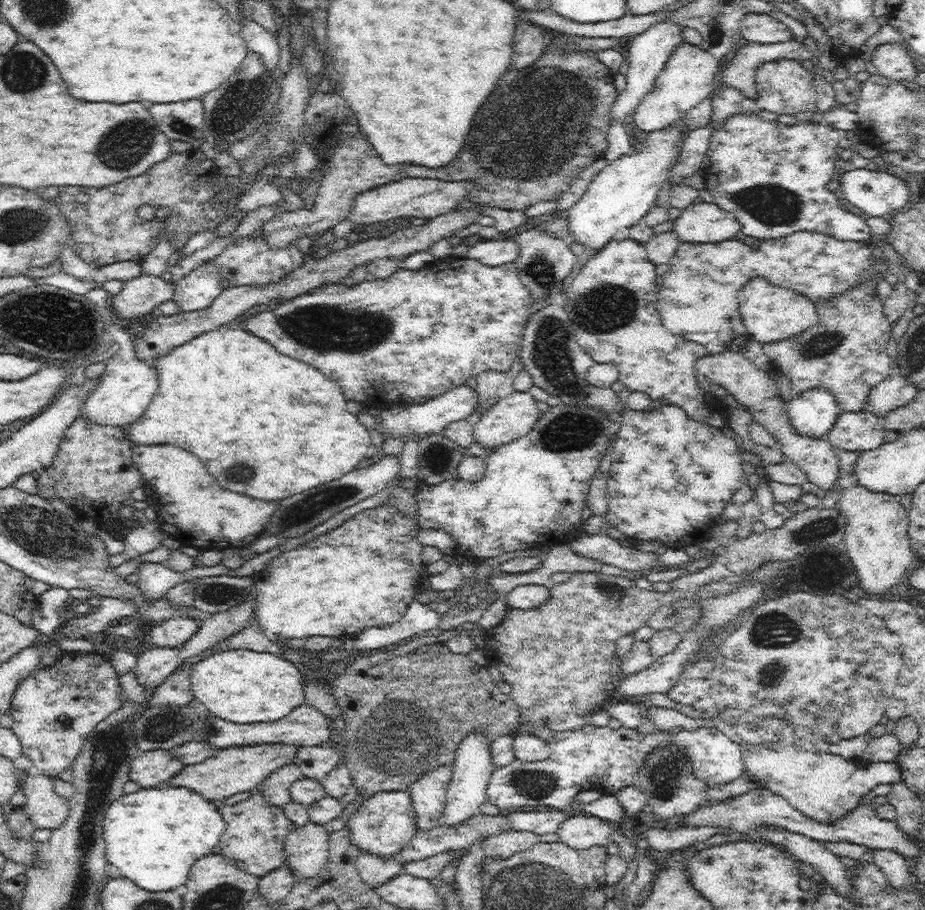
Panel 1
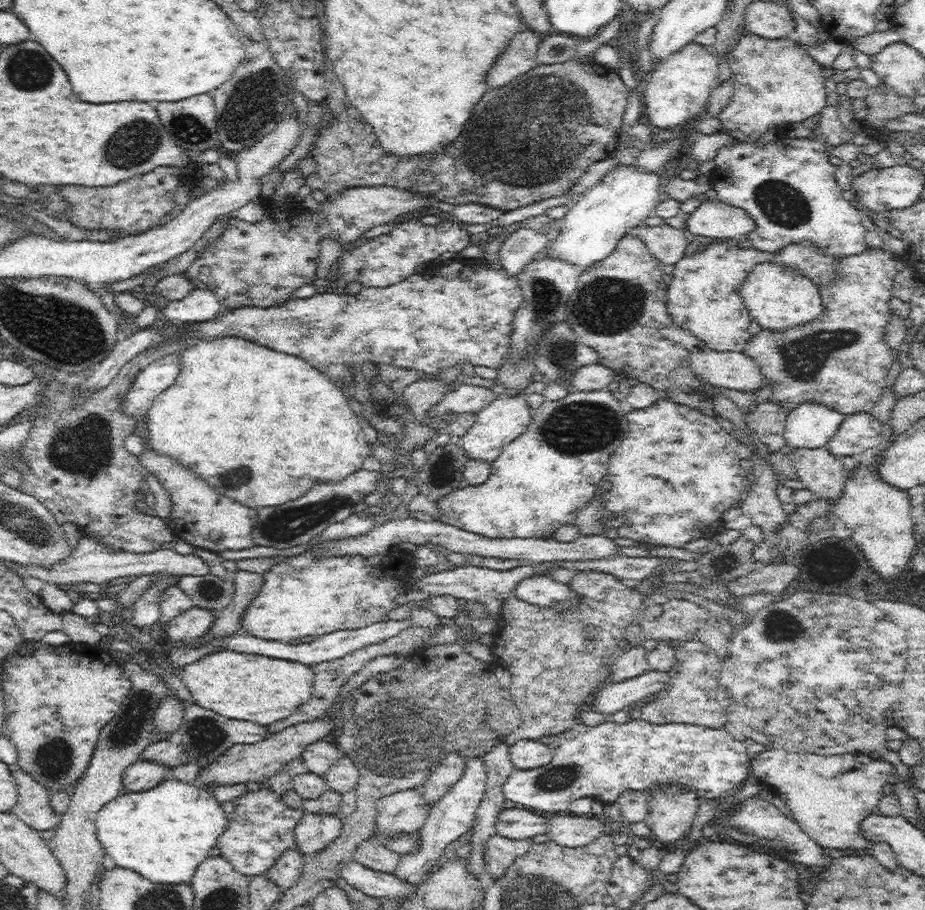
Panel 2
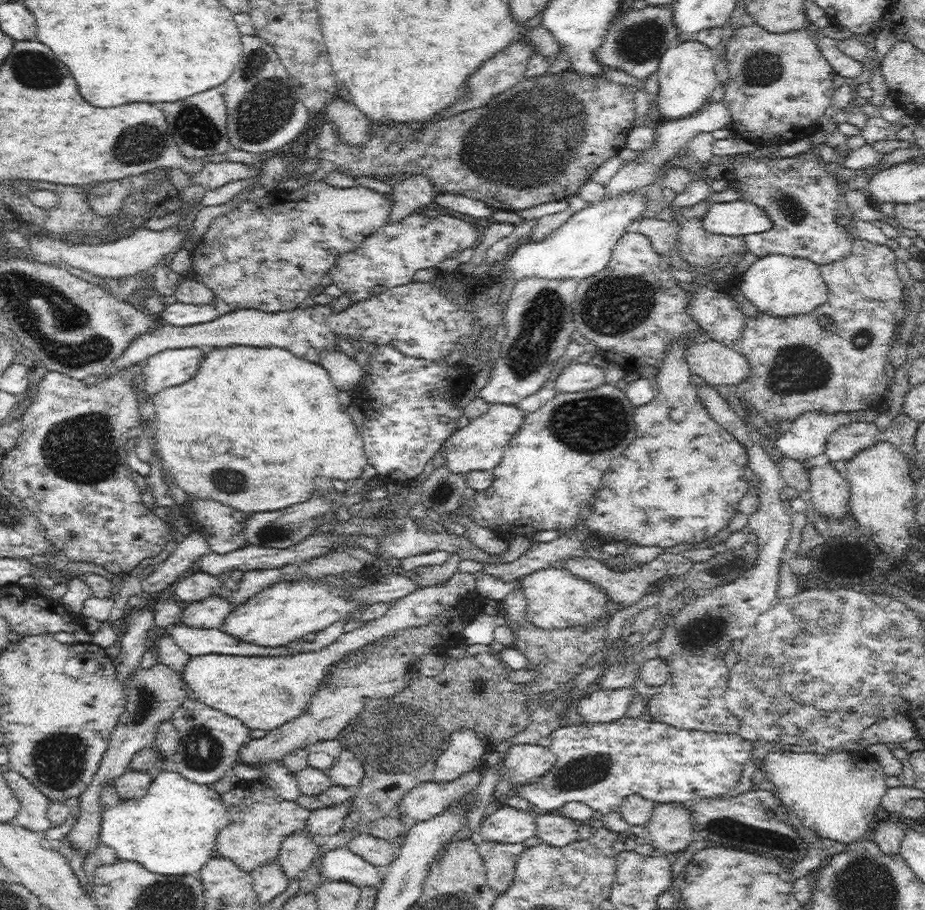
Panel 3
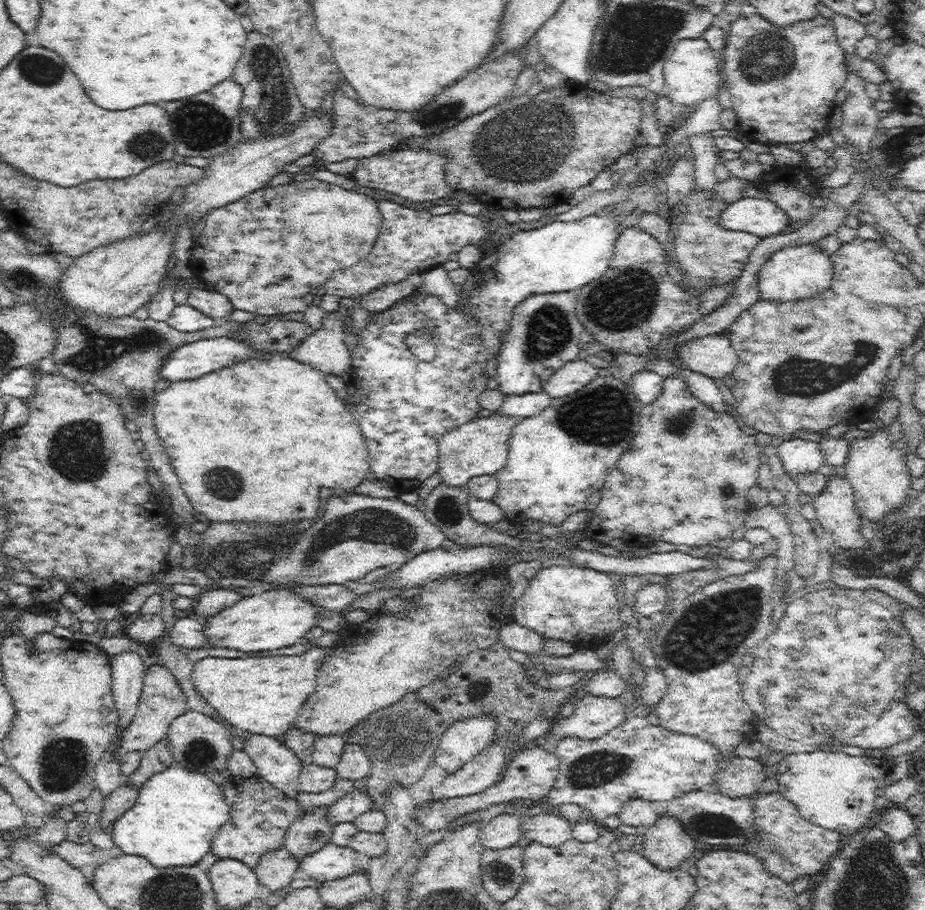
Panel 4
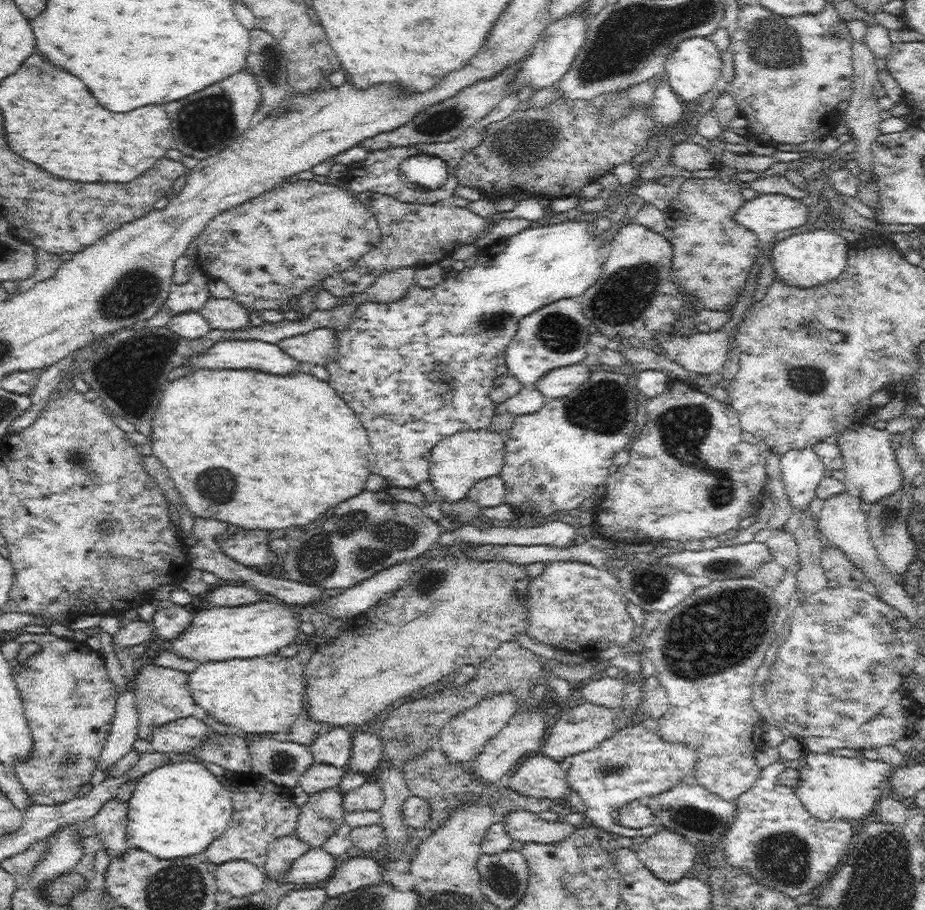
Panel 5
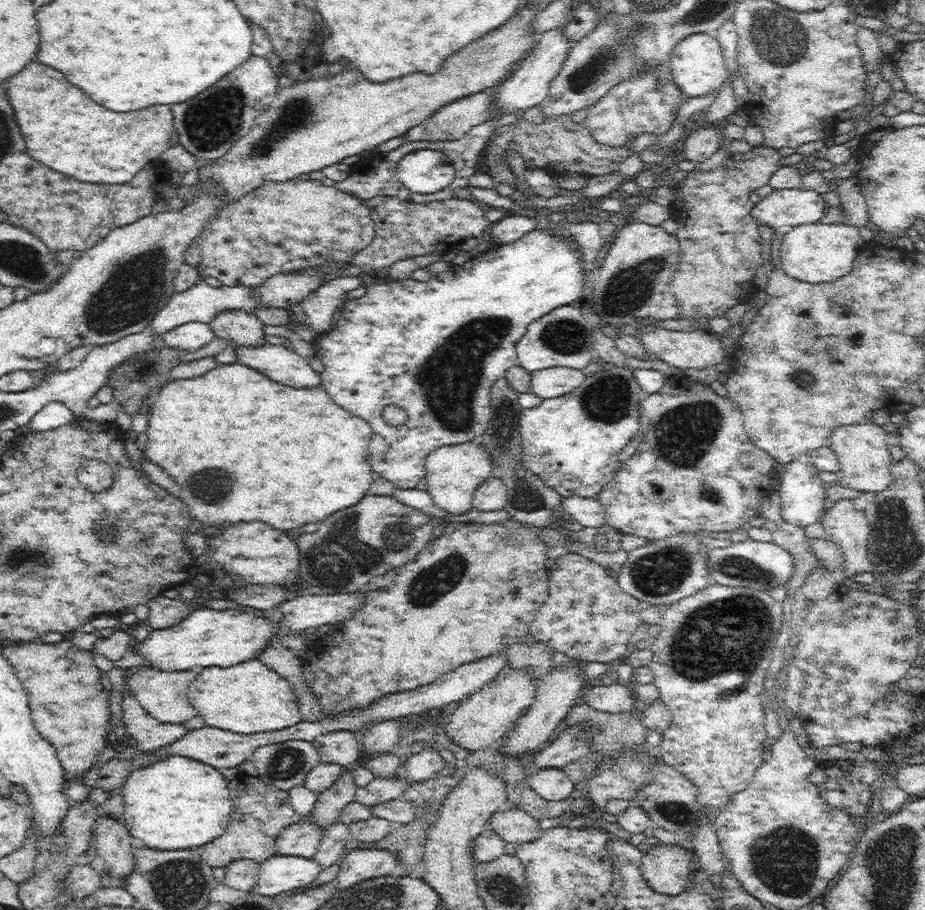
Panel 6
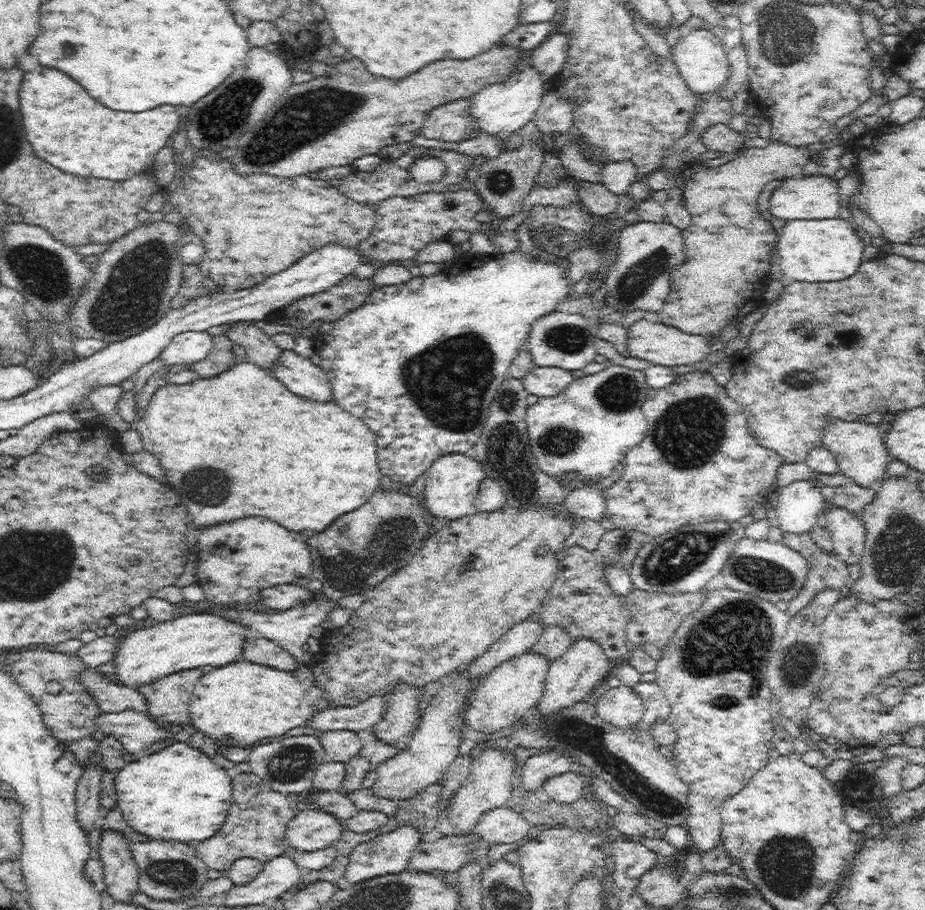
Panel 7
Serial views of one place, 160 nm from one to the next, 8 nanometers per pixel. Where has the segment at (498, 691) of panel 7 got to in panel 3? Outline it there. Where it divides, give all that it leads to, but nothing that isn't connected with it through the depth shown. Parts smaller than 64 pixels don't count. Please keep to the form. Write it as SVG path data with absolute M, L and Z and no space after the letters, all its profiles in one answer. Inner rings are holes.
M460 729L451 734L446 750L436 759L432 781L447 783L461 774L478 769L487 743L478 737L474 729Z

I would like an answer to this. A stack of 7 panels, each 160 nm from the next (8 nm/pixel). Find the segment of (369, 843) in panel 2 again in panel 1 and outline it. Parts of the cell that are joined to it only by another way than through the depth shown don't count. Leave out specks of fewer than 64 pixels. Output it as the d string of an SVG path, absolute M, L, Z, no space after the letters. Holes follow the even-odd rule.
M361 851L355 865L362 881L372 889L403 872L402 862L397 857L384 859L368 851Z

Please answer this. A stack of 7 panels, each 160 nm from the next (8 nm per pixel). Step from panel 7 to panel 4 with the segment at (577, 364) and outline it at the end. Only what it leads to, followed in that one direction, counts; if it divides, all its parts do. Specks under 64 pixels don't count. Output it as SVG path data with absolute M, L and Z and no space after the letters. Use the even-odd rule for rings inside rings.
M577 290L568 292L548 292L530 294L522 300L510 320L510 328L505 336L497 358L498 390L504 396L523 395L538 392L543 384L564 364L576 360L581 351L578 347L580 334L585 332L575 313Z

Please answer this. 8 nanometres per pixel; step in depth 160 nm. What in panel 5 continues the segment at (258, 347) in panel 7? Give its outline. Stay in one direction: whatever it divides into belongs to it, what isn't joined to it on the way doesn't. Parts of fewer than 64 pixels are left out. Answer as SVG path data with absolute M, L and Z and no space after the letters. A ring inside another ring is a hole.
M208 298L200 314L207 320L211 329L236 330L250 324L249 311L233 299Z

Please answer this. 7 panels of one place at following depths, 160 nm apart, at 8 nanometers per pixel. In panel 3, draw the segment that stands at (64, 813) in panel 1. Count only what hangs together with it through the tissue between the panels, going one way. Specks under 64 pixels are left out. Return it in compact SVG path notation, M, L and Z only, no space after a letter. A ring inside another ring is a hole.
M15 769L1 773L19 800L19 810L14 824L36 832L50 829L51 823L46 816L49 807L47 796Z

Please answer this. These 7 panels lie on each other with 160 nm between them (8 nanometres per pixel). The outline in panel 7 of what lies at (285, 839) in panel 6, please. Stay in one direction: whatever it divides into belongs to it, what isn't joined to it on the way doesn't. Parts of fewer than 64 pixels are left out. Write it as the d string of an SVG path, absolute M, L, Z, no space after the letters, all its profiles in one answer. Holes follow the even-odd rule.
M318 808L301 810L287 825L286 840L290 850L315 851L342 841L347 833L344 821Z

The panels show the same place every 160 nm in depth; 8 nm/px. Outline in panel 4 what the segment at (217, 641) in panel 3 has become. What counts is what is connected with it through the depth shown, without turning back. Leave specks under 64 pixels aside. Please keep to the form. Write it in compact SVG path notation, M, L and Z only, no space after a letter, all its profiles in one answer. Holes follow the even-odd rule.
M180 613L178 620L170 629L172 644L181 648L208 647L207 636L204 634L204 623L191 613Z

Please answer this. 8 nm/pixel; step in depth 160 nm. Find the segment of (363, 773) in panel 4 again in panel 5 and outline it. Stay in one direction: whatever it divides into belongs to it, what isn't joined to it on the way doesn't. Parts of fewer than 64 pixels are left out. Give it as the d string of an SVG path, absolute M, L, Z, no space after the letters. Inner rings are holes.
M370 730L364 732L353 733L352 740L352 756L346 770L358 772L371 772L373 768L380 767L380 760L382 760L382 744Z

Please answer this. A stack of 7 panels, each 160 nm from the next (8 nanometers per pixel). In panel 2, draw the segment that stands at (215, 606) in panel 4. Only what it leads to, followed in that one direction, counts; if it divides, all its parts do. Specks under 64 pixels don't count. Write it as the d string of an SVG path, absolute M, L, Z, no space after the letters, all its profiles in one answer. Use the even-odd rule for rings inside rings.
M193 606L187 612L166 623L165 632L172 641L196 640L210 630L216 615L217 612Z

